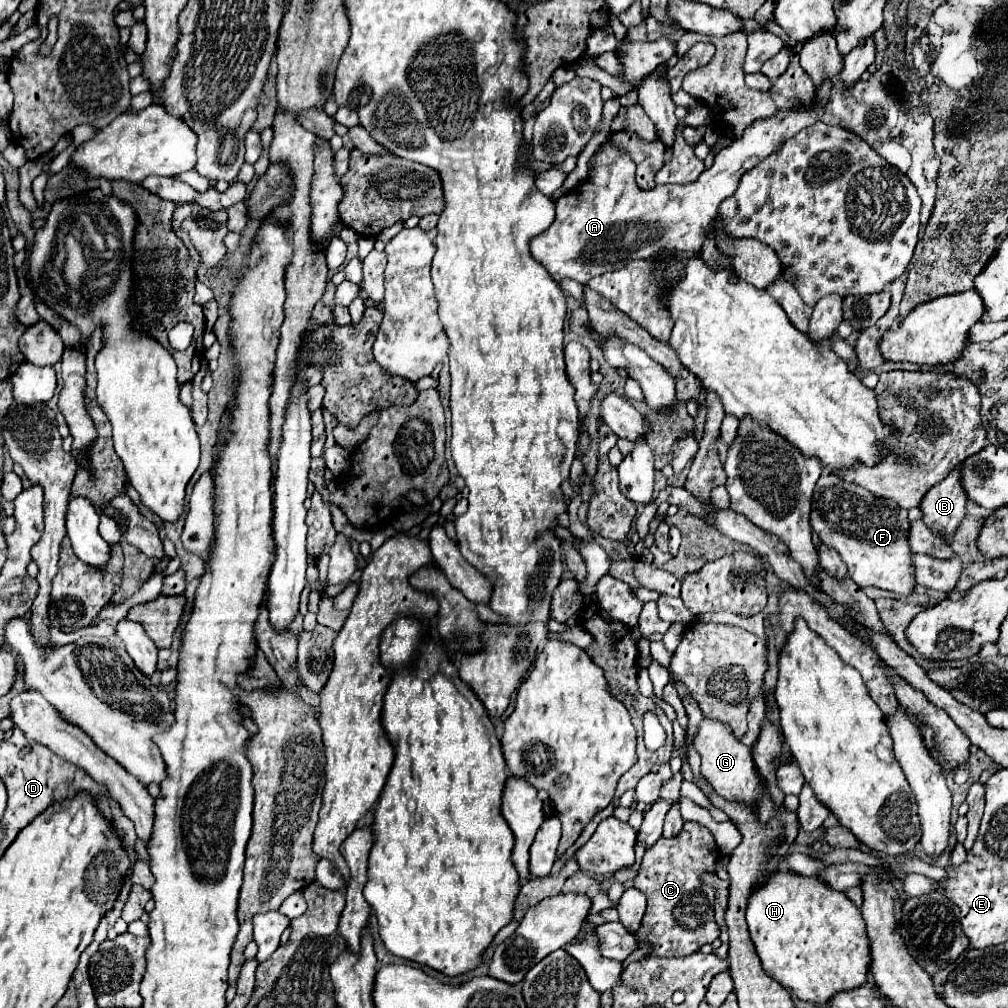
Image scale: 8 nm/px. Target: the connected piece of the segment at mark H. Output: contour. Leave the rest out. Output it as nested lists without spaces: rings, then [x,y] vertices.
[[[777,872],[769,882],[753,886],[747,924],[765,972],[801,1000],[825,1006],[833,994],[867,980],[871,956],[861,912],[843,892],[829,890],[819,876]]]

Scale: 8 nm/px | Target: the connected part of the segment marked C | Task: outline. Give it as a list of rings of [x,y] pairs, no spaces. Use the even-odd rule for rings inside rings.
[[[691,822],[691,830],[683,828],[673,838],[659,838],[655,846],[645,852],[633,886],[647,896],[647,912],[635,938],[639,946],[651,946],[649,956],[687,956],[719,938],[713,912],[715,888],[703,882],[703,874],[715,872],[717,860],[719,846],[713,834],[699,822]]]

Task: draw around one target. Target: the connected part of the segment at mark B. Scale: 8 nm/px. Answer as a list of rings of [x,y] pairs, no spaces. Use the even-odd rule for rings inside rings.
[[[955,468],[945,480],[935,484],[921,500],[923,522],[943,540],[949,540],[965,518],[967,496],[961,488],[961,476]]]

